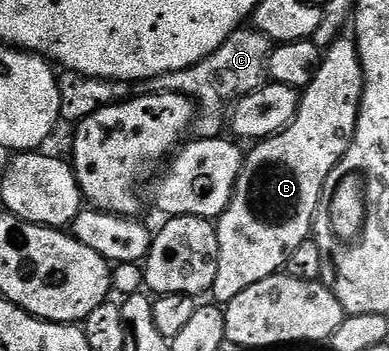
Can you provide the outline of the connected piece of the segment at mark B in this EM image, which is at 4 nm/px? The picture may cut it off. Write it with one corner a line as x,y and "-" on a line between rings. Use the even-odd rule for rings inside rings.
355,39
333,40
323,53
320,69
303,89
294,119
245,155
230,206
215,221
218,274
210,296
217,305
227,306
254,282
277,275
290,254
310,239
322,186
354,138
363,89

